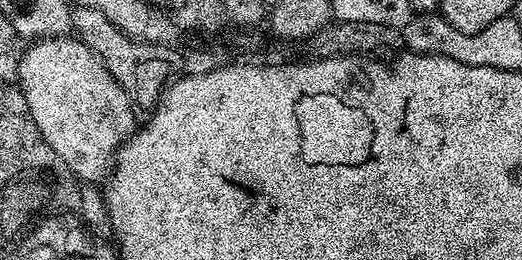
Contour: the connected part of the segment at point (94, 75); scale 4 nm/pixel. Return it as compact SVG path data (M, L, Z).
M77 37L39 38L31 42L30 48L21 52L18 60L18 78L23 96L26 98L31 117L36 125L41 125L46 133L48 144L63 159L64 164L79 180L87 179L98 183L114 170L123 143L134 134L136 108L124 89L114 79L98 55Z

